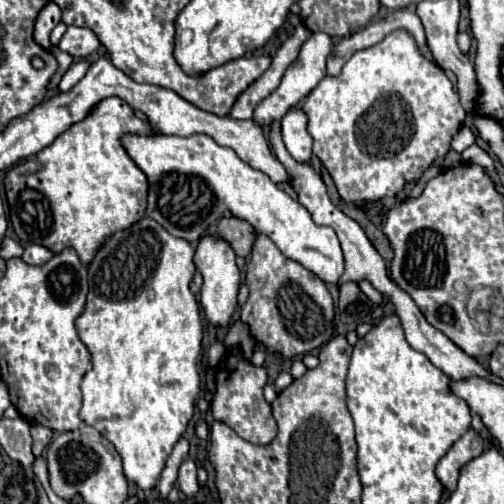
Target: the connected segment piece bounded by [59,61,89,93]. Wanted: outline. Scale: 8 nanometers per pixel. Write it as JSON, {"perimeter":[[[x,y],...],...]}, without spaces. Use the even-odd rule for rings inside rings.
{"perimeter":[[[81,61],[81,63],[73,63],[73,65],[69,67],[69,71],[63,75],[61,83],[59,83],[59,93],[69,91],[69,89],[71,89],[71,87],[85,75],[87,69],[89,69],[89,63],[85,63],[85,61]]]}

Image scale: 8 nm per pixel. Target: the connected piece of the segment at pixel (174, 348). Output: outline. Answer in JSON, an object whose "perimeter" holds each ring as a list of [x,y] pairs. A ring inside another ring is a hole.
{"perimeter":[[[143,217],[129,229],[117,231],[107,239],[89,263],[87,273],[89,295],[75,327],[81,341],[91,351],[93,369],[81,381],[83,407],[79,417],[115,445],[123,459],[125,477],[139,489],[151,489],[159,479],[173,445],[187,429],[187,423],[193,417],[195,395],[199,393],[197,357],[201,351],[203,325],[197,299],[189,289],[195,275],[193,245],[187,239],[167,233],[155,219]]]}

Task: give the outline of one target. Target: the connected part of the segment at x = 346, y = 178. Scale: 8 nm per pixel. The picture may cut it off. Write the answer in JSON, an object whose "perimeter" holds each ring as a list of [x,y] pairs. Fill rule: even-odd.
{"perimeter":[[[397,29],[381,43],[357,51],[345,63],[341,75],[323,77],[307,95],[303,111],[309,117],[307,129],[315,139],[313,155],[327,167],[341,199],[355,205],[395,197],[409,181],[417,181],[435,159],[447,155],[449,143],[467,115],[445,71],[421,53],[413,35],[405,29]]]}

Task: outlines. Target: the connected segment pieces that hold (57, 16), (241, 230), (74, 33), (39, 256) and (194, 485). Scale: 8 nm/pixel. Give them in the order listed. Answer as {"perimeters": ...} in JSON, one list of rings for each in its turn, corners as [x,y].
{"perimeters":[[[[49,1],[37,15],[37,21],[35,21],[35,41],[45,47],[45,49],[51,49],[51,43],[49,43],[49,33],[51,29],[61,21],[61,9],[57,7],[55,1]]],[[[231,215],[231,217],[221,217],[221,221],[217,225],[217,235],[223,239],[229,239],[229,243],[237,255],[247,257],[257,233],[247,221]]],[[[71,25],[71,27],[67,27],[65,35],[61,37],[59,49],[67,51],[75,59],[77,57],[87,57],[87,55],[91,55],[93,51],[99,49],[99,39],[89,27]]],[[[27,245],[25,247],[25,253],[23,253],[23,261],[25,263],[29,263],[29,265],[43,265],[43,263],[47,263],[49,259],[53,257],[53,253],[47,249],[47,247],[43,247],[43,245]]],[[[185,459],[179,467],[179,477],[177,477],[177,483],[179,483],[179,489],[187,495],[187,497],[193,497],[199,489],[199,483],[197,483],[197,467],[195,467],[195,461],[193,459]]]]}

